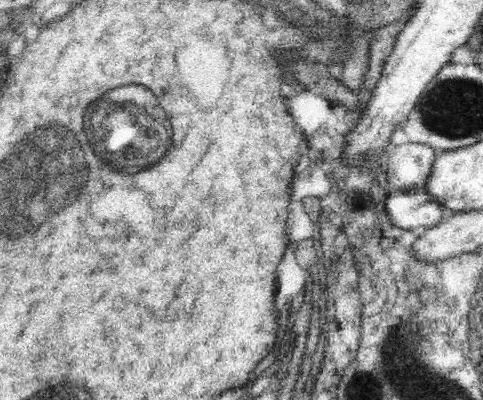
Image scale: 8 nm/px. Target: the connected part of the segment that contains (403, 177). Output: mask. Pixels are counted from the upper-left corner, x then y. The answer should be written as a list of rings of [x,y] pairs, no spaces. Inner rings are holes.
[[[403,143],[393,147],[388,157],[390,183],[394,190],[424,187],[437,153],[427,145]]]

